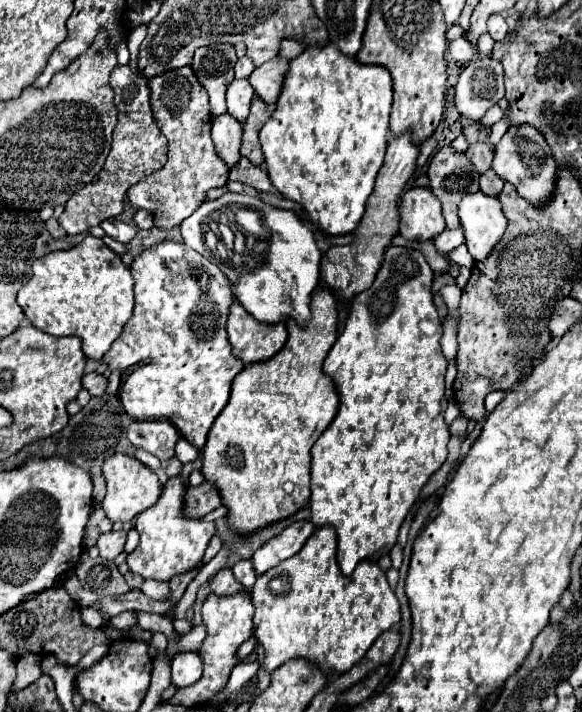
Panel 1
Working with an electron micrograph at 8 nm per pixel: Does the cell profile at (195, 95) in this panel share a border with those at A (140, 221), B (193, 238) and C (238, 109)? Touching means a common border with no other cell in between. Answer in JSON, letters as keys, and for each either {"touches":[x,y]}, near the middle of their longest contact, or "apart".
{"A":{"touches":[149,214]},"B":{"touches":[187,217]},"C":"apart"}

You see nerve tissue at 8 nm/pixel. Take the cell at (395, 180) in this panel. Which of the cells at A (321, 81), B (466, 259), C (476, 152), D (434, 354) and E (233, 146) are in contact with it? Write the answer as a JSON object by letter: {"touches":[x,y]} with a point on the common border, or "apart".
{"A":{"touches":[374,183]},"B":"apart","C":"apart","D":{"touches":[375,275]},"E":"apart"}

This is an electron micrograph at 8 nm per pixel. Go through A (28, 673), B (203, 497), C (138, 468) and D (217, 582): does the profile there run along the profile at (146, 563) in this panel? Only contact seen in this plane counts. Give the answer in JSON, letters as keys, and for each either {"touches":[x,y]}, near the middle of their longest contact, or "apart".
{"A":"apart","B":{"touches":[184,508]},"C":{"touches":[152,504]},"D":"apart"}

